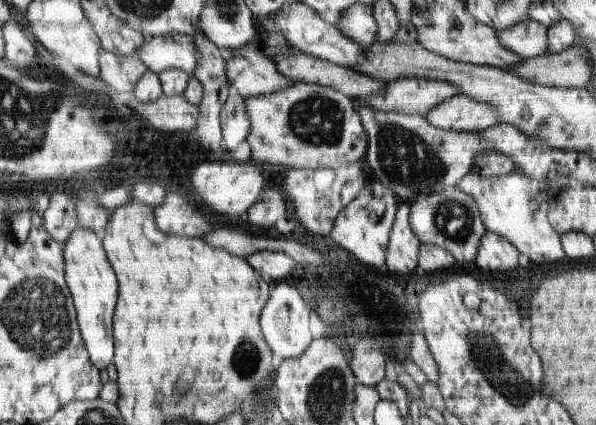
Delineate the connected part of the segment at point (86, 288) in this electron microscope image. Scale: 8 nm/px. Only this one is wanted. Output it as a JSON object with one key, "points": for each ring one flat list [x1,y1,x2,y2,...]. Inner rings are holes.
{"points":[[77,226,65,242,64,250,67,286,70,286,71,294,74,294,82,339,88,348,90,362,105,371,109,364,114,363,113,319,115,300,118,300,118,278,115,278,115,271,111,270,105,256,106,250,103,250,99,236,93,230]]}

